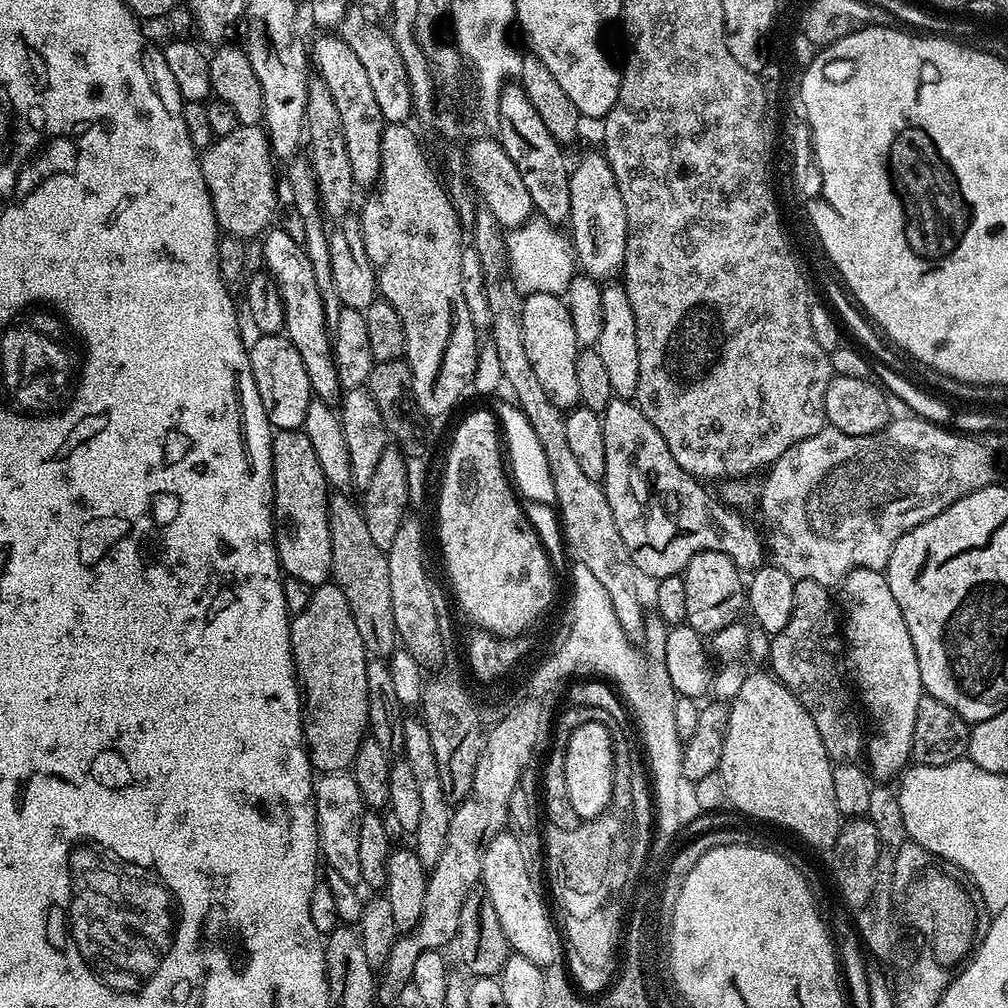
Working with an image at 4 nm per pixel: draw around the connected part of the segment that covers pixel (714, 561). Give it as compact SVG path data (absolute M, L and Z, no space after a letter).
M706 550L694 554L682 573L686 586L686 624L699 636L710 638L718 630L737 623L746 608L746 580L741 569L726 554Z

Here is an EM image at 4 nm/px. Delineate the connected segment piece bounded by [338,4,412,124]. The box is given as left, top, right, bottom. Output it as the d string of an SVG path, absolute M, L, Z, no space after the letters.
M358 4L349 5L347 14L340 23L338 35L343 38L348 46L353 50L365 67L366 76L369 79L370 88L374 93L374 98L378 101L378 110L382 110L382 118L388 124L405 123L412 116L412 99L410 98L409 83L406 81L406 70L402 63L402 56L394 44L389 29L381 24L375 17L372 17L365 9Z

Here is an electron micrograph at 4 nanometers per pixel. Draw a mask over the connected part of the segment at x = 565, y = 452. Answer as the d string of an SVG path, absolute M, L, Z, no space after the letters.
M481 207L478 210L474 218L472 250L479 256L484 274L484 290L491 314L490 342L498 354L501 377L506 384L510 383L516 396L515 403L530 422L540 445L544 448L546 462L554 482L555 505L567 549L571 553L573 551L575 559L586 566L590 574L602 583L602 588L610 595L614 614L617 615L622 630L626 631L628 640L635 644L641 643L647 619L641 606L639 572L615 525L614 514L610 514L610 504L606 500L603 487L597 481L586 477L579 468L578 461L567 444L563 413L546 394L546 390L539 385L538 376L534 373L529 358L526 357L521 324L523 295L508 275L507 241L500 223L488 208Z

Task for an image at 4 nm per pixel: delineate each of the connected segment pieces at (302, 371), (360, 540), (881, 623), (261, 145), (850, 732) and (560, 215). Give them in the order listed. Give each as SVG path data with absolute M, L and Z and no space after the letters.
M260 334L257 340L247 345L250 370L254 374L254 386L258 386L258 398L262 398L262 410L266 410L266 418L273 429L303 429L306 422L306 406L314 399L310 378L306 378L306 366L302 366L302 358L283 334Z
M348 494L329 495L328 521L332 559L331 583L339 586L342 594L346 594L346 602L350 602L350 614L354 614L354 623L358 625L358 635L364 643L364 651L372 658L387 658L398 648L394 606L390 606L388 553L378 550L378 545L370 539L364 509L357 501L355 504Z
M855 568L852 573L844 577L842 583L839 585L840 600L838 596L838 604L844 607L844 616L842 612L842 624L844 620L844 640L848 643L848 660L852 663L852 668L856 671L856 680L860 683L860 692L864 695L864 704L868 707L868 712L872 715L872 720L876 723L876 733L872 737L867 737L866 740L866 756L868 752L868 764L872 767L870 769L871 775L877 776L880 780L888 780L899 777L904 769L909 767L910 757L912 754L912 743L914 742L914 717L918 715L918 702L922 695L920 686L920 675L918 674L918 658L914 654L914 642L910 642L910 630L906 630L906 618L902 618L902 610L898 606L898 602L894 602L894 593L890 591L890 582L887 575L878 568Z
M241 124L234 134L213 139L211 146L199 153L199 158L202 178L214 206L217 229L245 242L259 237L273 223L272 215L276 212L276 176L272 173L274 160L270 155L267 132L260 124Z
M798 580L794 586L794 610L790 614L790 622L782 626L782 630L771 637L768 645L767 663L770 667L771 675L782 681L786 690L802 702L806 714L814 718L814 726L818 726L818 734L822 738L822 746L826 746L828 757L833 762L852 762L855 757L862 752L862 736L860 740L860 724L856 721L856 716L852 713L852 708L848 705L848 696L844 693L844 684L840 681L840 676L836 673L836 660L832 657L832 652L828 649L828 636L832 632L831 624L837 623L838 616L832 613L834 600L828 597L829 589L823 584L813 580Z
M507 83L499 98L496 133L499 143L518 169L526 190L530 192L533 209L541 219L557 226L568 220L570 210L569 165L566 166L559 141L553 138L533 104L517 83Z

